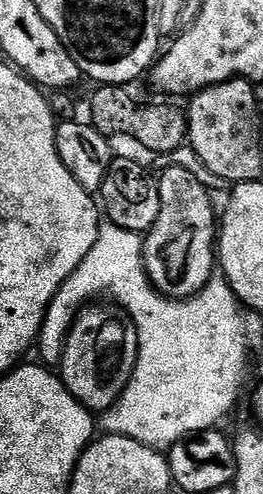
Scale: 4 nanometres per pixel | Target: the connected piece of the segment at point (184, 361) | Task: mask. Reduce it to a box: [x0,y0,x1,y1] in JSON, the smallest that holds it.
[37,222,247,450]

